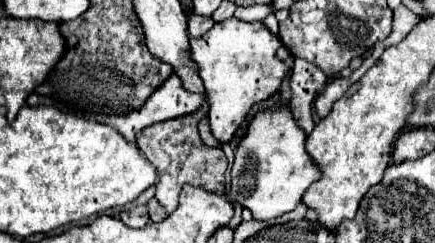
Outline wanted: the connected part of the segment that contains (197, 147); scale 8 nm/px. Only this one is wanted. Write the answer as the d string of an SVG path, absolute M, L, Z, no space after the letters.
M203 108L199 114L181 116L181 118L151 124L137 134L139 150L147 156L147 160L151 160L151 164L155 164L155 168L159 172L159 184L155 184L155 188L157 188L155 198L165 208L167 216L175 212L177 196L185 184L201 186L201 188L207 188L211 192L225 190L225 172L229 166L227 156L223 150L205 146L203 140L199 138L197 124L205 114L207 114L207 108Z

